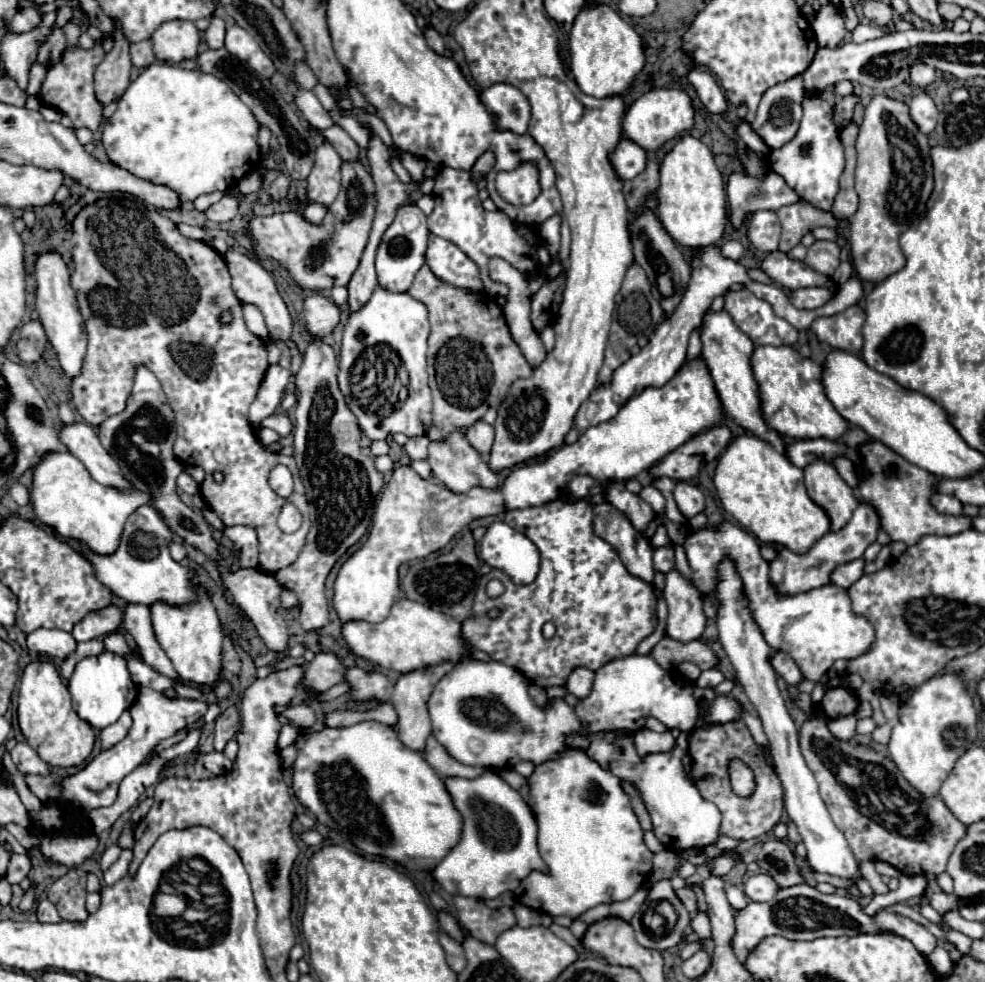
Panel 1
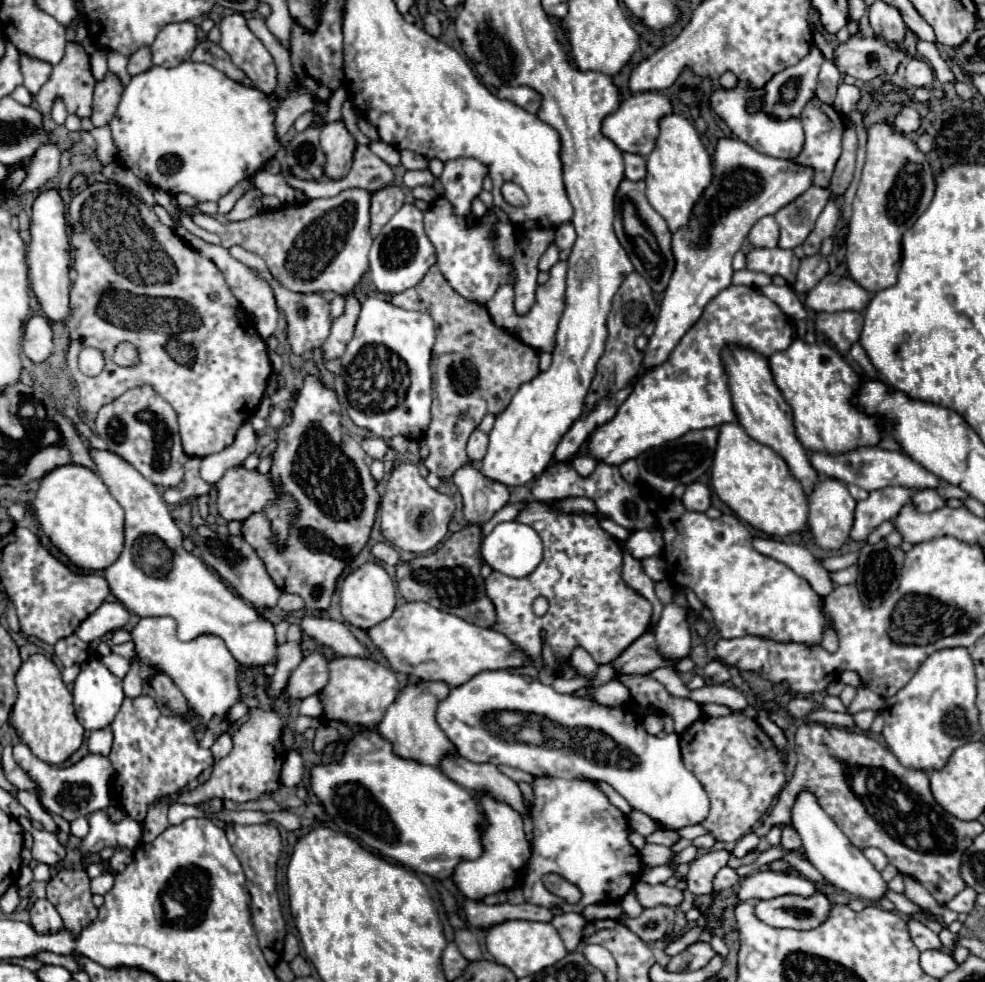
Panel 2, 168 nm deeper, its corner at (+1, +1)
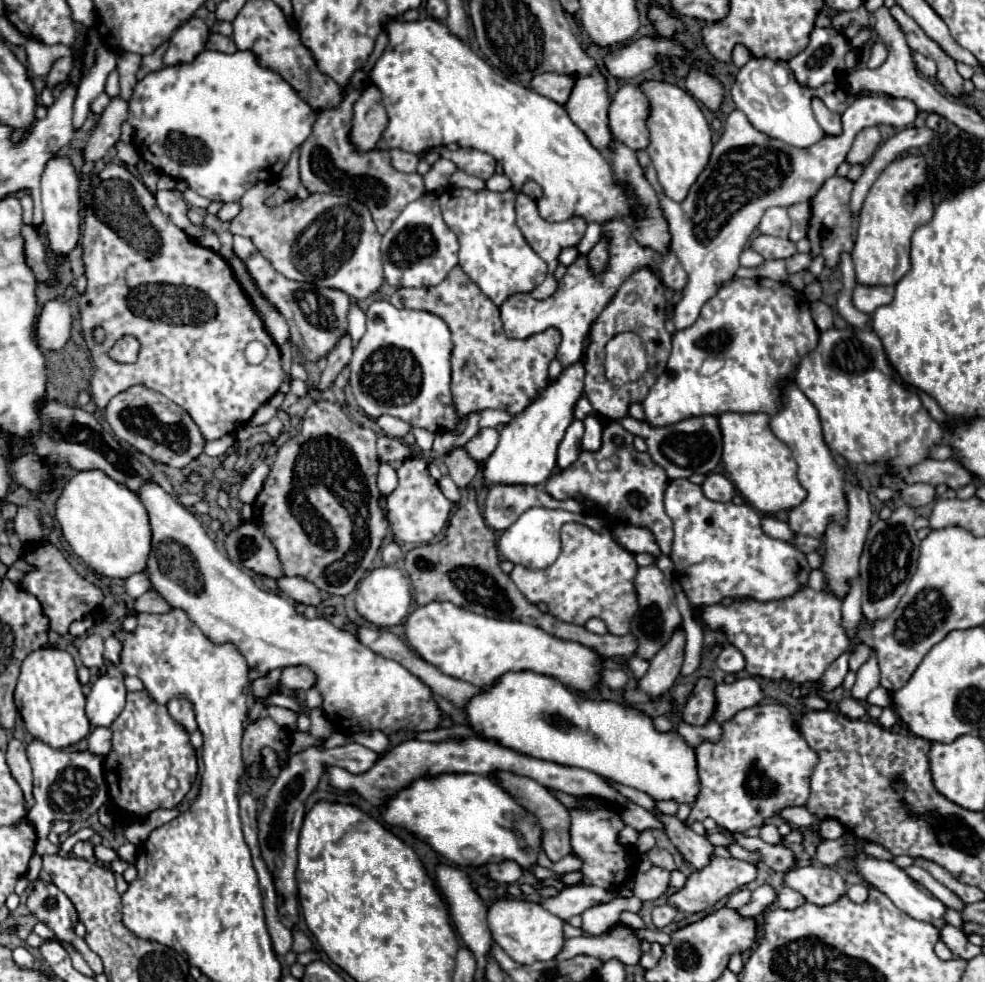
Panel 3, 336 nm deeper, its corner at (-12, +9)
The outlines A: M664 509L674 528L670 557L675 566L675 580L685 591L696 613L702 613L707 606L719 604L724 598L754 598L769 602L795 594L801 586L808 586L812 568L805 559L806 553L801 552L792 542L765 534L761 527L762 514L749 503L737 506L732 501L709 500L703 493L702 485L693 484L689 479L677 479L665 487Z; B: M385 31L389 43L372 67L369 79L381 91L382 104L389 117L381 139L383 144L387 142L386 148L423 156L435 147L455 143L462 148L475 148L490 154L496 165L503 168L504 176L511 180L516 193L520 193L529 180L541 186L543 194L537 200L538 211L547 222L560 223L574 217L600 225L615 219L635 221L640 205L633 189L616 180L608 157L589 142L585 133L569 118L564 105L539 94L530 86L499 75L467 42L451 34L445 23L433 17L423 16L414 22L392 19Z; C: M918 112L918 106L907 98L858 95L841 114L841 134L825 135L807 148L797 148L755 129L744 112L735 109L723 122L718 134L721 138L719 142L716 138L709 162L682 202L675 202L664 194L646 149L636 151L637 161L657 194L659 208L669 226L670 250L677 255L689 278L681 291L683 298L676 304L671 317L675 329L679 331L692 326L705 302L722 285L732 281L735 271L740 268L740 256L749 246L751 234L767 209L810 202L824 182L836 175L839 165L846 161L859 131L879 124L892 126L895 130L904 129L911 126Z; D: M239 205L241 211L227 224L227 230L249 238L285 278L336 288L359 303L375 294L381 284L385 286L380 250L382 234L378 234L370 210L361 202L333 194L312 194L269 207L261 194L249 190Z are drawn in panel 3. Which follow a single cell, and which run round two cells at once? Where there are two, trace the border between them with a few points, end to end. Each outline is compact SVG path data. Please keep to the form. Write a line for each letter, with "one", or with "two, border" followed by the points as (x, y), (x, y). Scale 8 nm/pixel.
A: one
B: one
C: one
D: one

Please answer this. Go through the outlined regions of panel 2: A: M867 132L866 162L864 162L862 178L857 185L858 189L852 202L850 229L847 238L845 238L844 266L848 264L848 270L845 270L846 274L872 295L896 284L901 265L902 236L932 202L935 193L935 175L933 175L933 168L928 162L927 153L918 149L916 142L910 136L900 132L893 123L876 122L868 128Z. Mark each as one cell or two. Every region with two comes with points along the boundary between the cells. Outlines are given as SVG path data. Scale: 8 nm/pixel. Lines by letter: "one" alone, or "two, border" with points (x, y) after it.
A: one

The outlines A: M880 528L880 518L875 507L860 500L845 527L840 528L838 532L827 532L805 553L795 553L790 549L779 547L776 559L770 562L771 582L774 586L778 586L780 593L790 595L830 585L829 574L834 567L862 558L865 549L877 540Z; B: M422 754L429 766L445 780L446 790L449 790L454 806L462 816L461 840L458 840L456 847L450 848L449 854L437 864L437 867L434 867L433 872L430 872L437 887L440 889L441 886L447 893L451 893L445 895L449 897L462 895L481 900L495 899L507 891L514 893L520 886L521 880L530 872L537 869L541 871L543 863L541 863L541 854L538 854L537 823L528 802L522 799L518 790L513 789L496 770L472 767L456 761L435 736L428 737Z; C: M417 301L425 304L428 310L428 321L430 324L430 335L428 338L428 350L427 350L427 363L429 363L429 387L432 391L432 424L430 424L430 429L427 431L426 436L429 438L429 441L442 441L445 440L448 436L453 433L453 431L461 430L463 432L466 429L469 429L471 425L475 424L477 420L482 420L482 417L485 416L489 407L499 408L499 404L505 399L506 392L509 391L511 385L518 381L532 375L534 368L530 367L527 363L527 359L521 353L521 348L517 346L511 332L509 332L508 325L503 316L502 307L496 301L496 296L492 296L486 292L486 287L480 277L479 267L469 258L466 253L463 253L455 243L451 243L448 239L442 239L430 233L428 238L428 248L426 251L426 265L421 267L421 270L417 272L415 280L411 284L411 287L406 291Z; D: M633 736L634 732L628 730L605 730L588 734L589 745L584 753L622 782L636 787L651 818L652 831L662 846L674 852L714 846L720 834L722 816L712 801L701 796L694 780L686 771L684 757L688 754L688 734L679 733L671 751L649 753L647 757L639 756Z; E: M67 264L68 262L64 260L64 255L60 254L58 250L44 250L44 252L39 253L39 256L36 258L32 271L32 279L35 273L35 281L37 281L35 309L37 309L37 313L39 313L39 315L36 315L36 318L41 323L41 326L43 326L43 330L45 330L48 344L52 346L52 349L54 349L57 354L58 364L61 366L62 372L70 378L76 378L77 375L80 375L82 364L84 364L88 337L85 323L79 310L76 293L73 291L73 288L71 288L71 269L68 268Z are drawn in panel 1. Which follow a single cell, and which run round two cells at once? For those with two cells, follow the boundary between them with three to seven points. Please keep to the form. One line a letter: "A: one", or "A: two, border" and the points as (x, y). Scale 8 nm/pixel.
A: one
B: two, border (488, 770), (474, 778), (451, 776), (444, 779)
C: two, border (427, 264), (445, 282), (449, 282), (466, 291), (485, 292)
D: one
E: one

